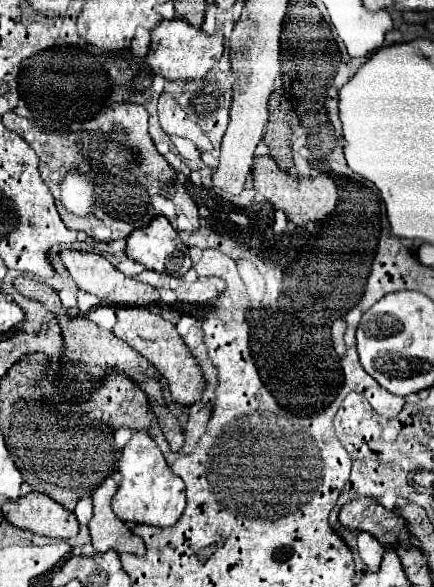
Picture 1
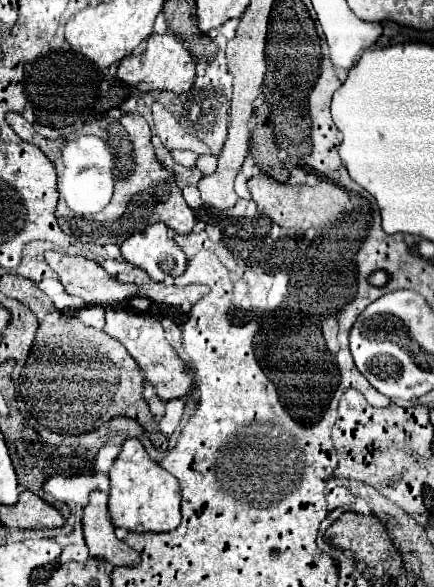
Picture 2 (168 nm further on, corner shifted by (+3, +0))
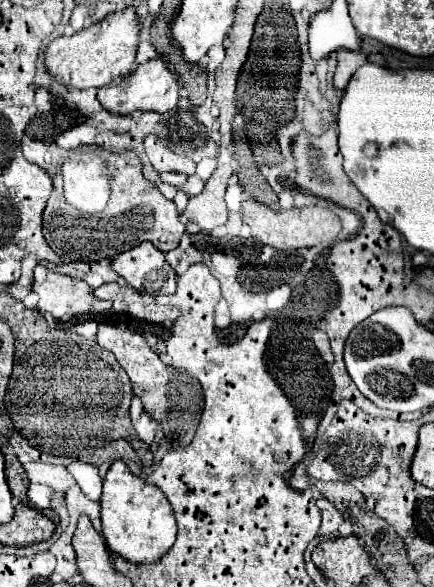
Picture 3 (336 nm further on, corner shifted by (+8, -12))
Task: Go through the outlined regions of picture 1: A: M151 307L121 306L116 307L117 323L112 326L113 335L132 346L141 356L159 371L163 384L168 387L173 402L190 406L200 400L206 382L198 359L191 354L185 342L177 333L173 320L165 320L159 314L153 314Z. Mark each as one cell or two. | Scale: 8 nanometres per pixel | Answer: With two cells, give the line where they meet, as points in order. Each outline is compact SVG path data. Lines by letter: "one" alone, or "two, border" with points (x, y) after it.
A: one

